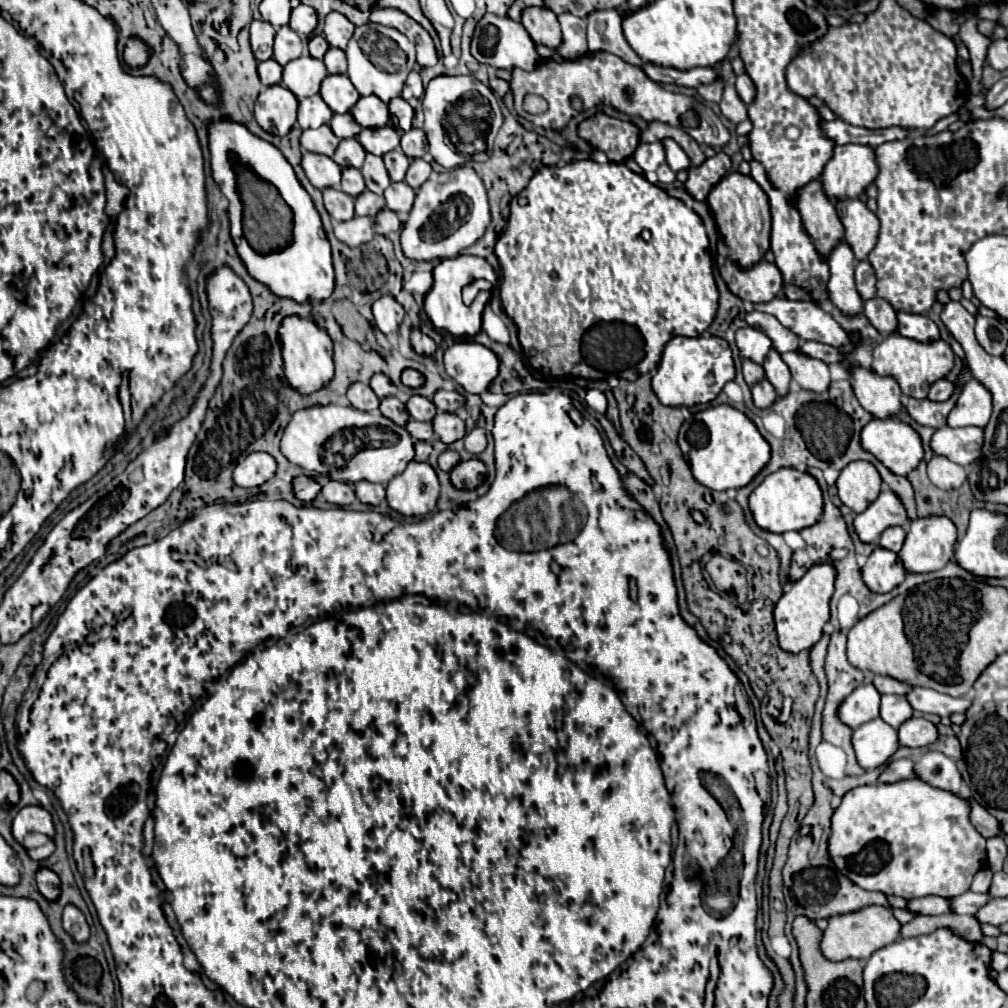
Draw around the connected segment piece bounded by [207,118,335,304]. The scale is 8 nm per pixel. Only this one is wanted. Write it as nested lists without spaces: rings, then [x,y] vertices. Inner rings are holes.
[[[227,118],[213,120],[213,122],[209,122],[207,132],[209,132],[209,152],[211,152],[211,174],[213,174],[213,180],[217,182],[217,186],[221,188],[223,196],[229,200],[227,212],[229,212],[231,234],[233,234],[237,252],[243,262],[247,262],[245,256],[249,256],[249,254],[255,256],[255,260],[251,260],[253,262],[251,276],[255,280],[263,282],[273,294],[289,296],[289,298],[297,300],[299,304],[321,302],[321,300],[329,298],[333,294],[333,286],[335,286],[335,274],[333,274],[333,264],[331,264],[331,246],[325,236],[319,212],[317,212],[311,196],[307,194],[307,190],[299,184],[291,164],[285,160],[285,156],[273,144],[251,134],[239,122],[233,122]],[[229,152],[237,152],[237,156],[241,156],[241,160],[249,160],[249,164],[253,164],[253,168],[257,168],[257,172],[261,172],[261,176],[265,176],[265,180],[269,180],[281,192],[283,200],[293,210],[295,234],[293,234],[291,246],[287,246],[279,252],[263,254],[263,256],[257,256],[255,252],[247,252],[251,248],[245,248],[249,244],[241,236],[241,200],[237,200],[237,192],[233,192],[233,172],[229,172]]]

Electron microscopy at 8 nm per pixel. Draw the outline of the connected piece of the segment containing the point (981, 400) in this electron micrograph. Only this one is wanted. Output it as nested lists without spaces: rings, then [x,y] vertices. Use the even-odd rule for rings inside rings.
[[[969,380],[955,404],[955,408],[949,414],[947,424],[951,428],[963,428],[963,426],[977,426],[977,428],[985,428],[985,424],[989,422],[993,404],[989,400],[989,392],[985,392],[985,388],[981,388],[981,384],[977,384],[977,380]]]

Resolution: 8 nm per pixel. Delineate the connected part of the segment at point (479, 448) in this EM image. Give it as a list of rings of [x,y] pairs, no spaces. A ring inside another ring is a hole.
[[[473,428],[465,438],[465,450],[471,454],[481,454],[487,446],[487,438],[485,438],[485,430],[483,428]]]

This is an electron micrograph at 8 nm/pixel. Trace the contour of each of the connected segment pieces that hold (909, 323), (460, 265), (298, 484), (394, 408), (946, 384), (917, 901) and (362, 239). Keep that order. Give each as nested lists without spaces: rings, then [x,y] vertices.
[[[899,312],[899,334],[917,342],[935,342],[939,340],[939,328],[937,324],[923,316],[923,314],[907,314],[907,312]]]
[[[463,254],[463,256],[457,256],[457,258],[441,260],[433,268],[433,278],[435,278],[435,282],[433,282],[431,290],[425,296],[425,312],[431,318],[433,326],[441,328],[441,330],[447,330],[453,336],[475,336],[481,330],[482,313],[490,295],[488,291],[481,291],[470,306],[465,306],[463,300],[461,300],[461,288],[471,284],[473,280],[479,280],[479,278],[489,280],[489,282],[495,284],[497,282],[497,274],[491,268],[491,264],[485,258],[481,258],[481,256]]]
[[[297,476],[293,480],[293,490],[295,490],[295,496],[303,502],[311,502],[315,500],[315,496],[319,494],[321,486],[313,480],[313,478],[307,478],[307,476]]]
[[[387,396],[387,398],[383,398],[379,410],[381,410],[383,416],[391,418],[391,420],[393,420],[395,424],[399,424],[399,426],[405,426],[407,420],[409,420],[409,412],[407,412],[405,404],[399,402],[395,396]]]
[[[941,378],[937,380],[931,390],[929,390],[929,400],[935,400],[935,402],[945,402],[949,396],[953,394],[953,384],[947,380],[947,378]]]
[[[923,896],[923,898],[911,898],[905,906],[909,912],[923,914],[923,916],[935,916],[949,912],[949,900],[941,896]]]
[[[355,216],[347,222],[333,222],[333,232],[335,232],[337,240],[341,240],[347,246],[351,246],[351,248],[361,246],[361,244],[369,242],[375,236],[373,218]]]

